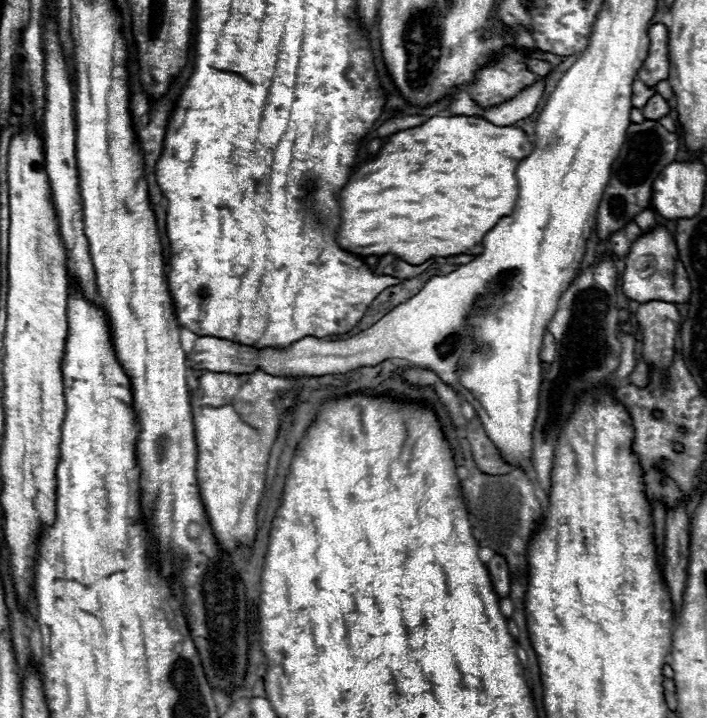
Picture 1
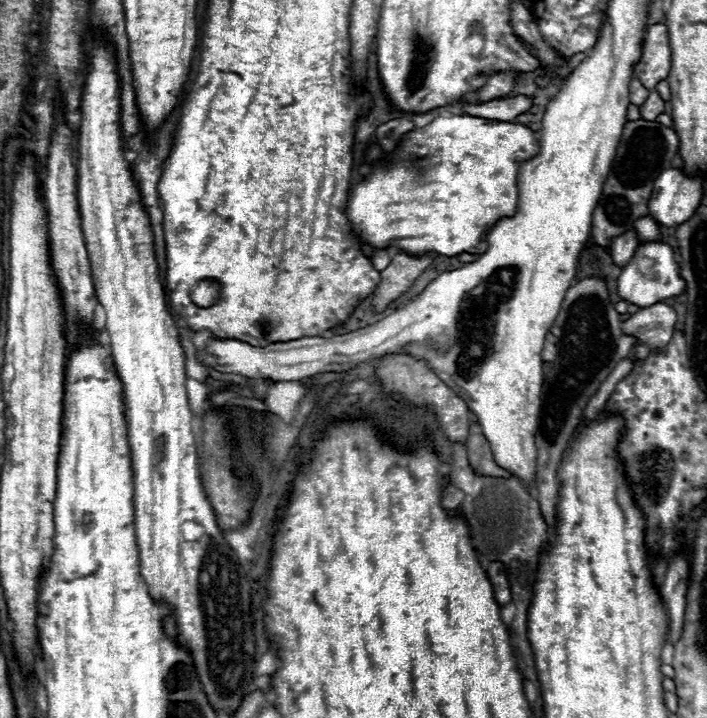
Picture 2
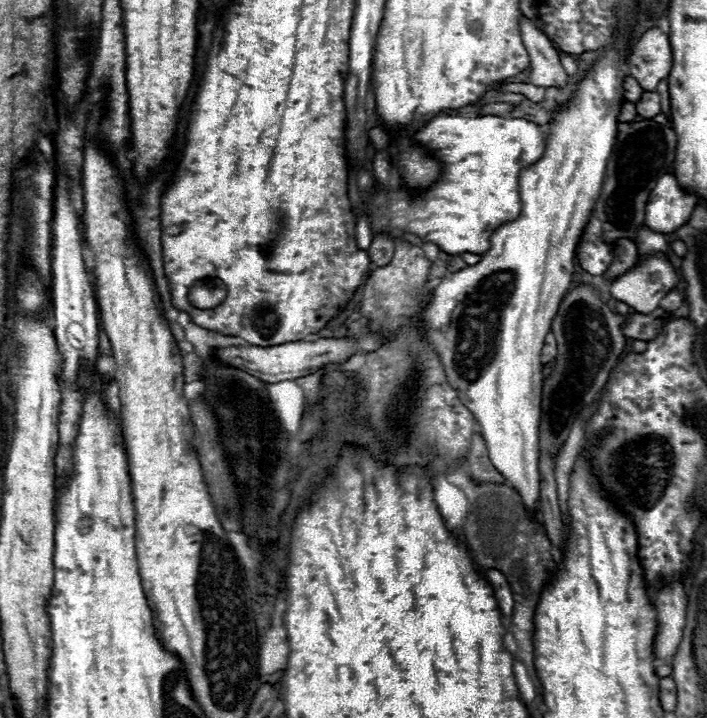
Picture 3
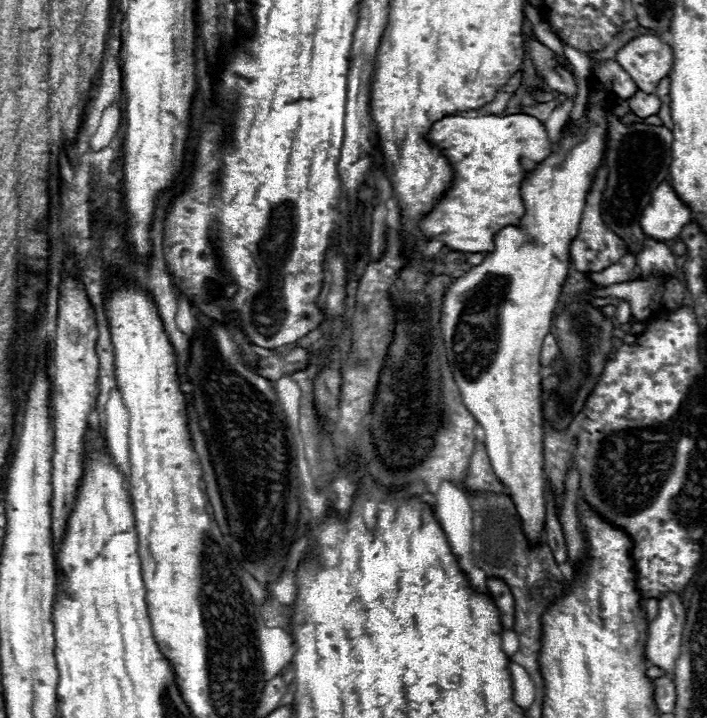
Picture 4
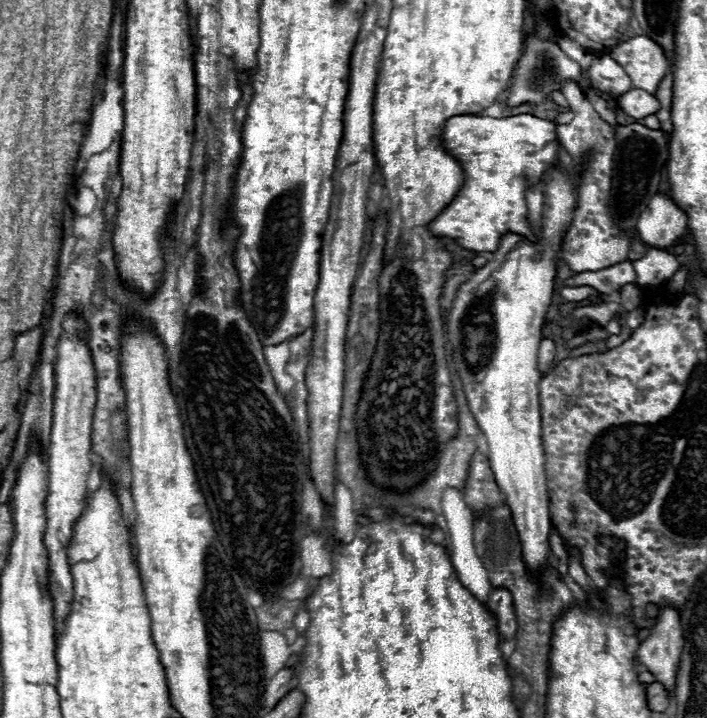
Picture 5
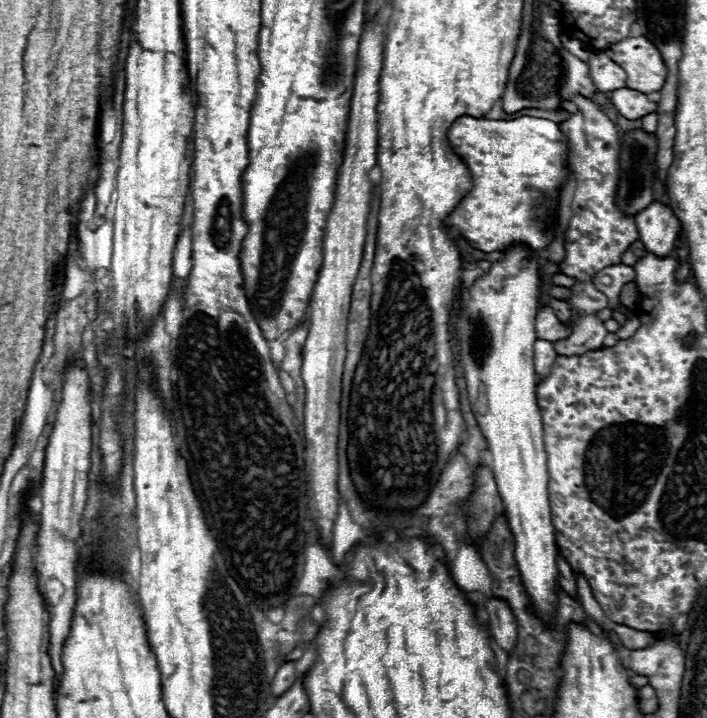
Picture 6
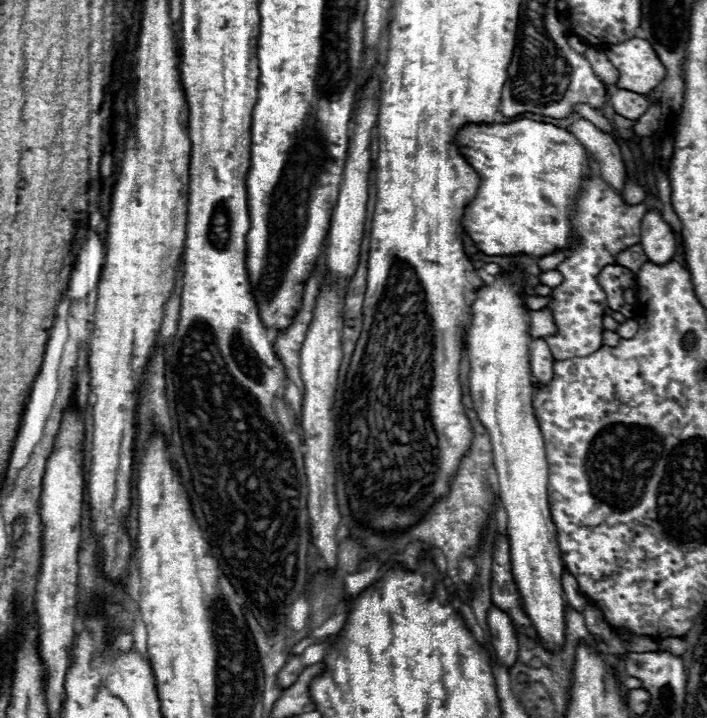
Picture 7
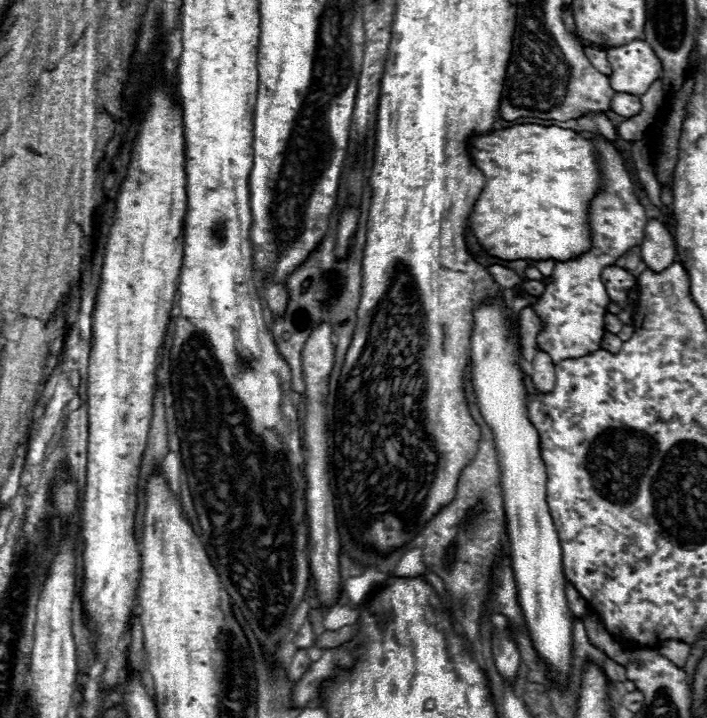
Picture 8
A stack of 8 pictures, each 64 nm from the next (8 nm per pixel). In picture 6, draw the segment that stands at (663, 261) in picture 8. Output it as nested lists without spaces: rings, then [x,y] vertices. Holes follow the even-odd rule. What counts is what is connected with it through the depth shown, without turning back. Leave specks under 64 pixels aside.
[[[652,202],[636,216],[636,226],[640,232],[640,242],[650,254],[668,256],[672,252],[680,232],[680,220],[668,206]]]

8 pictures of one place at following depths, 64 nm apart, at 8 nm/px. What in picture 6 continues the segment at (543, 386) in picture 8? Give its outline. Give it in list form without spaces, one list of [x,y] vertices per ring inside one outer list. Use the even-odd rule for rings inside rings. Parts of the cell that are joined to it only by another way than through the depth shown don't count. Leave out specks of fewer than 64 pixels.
[[[536,340],[534,342],[534,372],[540,378],[546,378],[552,370],[552,364],[556,360],[556,352],[552,348],[552,342],[548,340]]]

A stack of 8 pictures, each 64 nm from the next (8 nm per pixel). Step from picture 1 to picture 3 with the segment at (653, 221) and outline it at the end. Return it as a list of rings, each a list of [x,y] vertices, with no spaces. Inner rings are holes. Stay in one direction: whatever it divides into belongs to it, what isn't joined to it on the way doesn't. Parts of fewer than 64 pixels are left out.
[[[642,226],[638,232],[638,256],[648,258],[654,254],[670,254],[670,248],[662,234],[654,234],[652,230]]]

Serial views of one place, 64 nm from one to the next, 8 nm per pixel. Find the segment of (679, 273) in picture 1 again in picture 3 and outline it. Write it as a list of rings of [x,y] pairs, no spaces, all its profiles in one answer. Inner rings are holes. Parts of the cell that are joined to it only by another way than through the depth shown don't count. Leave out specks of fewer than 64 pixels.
[[[652,258],[636,264],[636,268],[610,286],[612,298],[628,304],[636,312],[654,312],[660,300],[678,284],[676,272],[668,258]]]

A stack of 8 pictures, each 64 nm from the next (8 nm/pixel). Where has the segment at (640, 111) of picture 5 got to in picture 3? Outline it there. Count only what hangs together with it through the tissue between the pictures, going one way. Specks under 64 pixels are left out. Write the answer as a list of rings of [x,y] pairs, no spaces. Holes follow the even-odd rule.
[[[644,92],[642,98],[634,106],[636,106],[638,116],[654,118],[656,114],[660,114],[660,96],[656,92]]]

